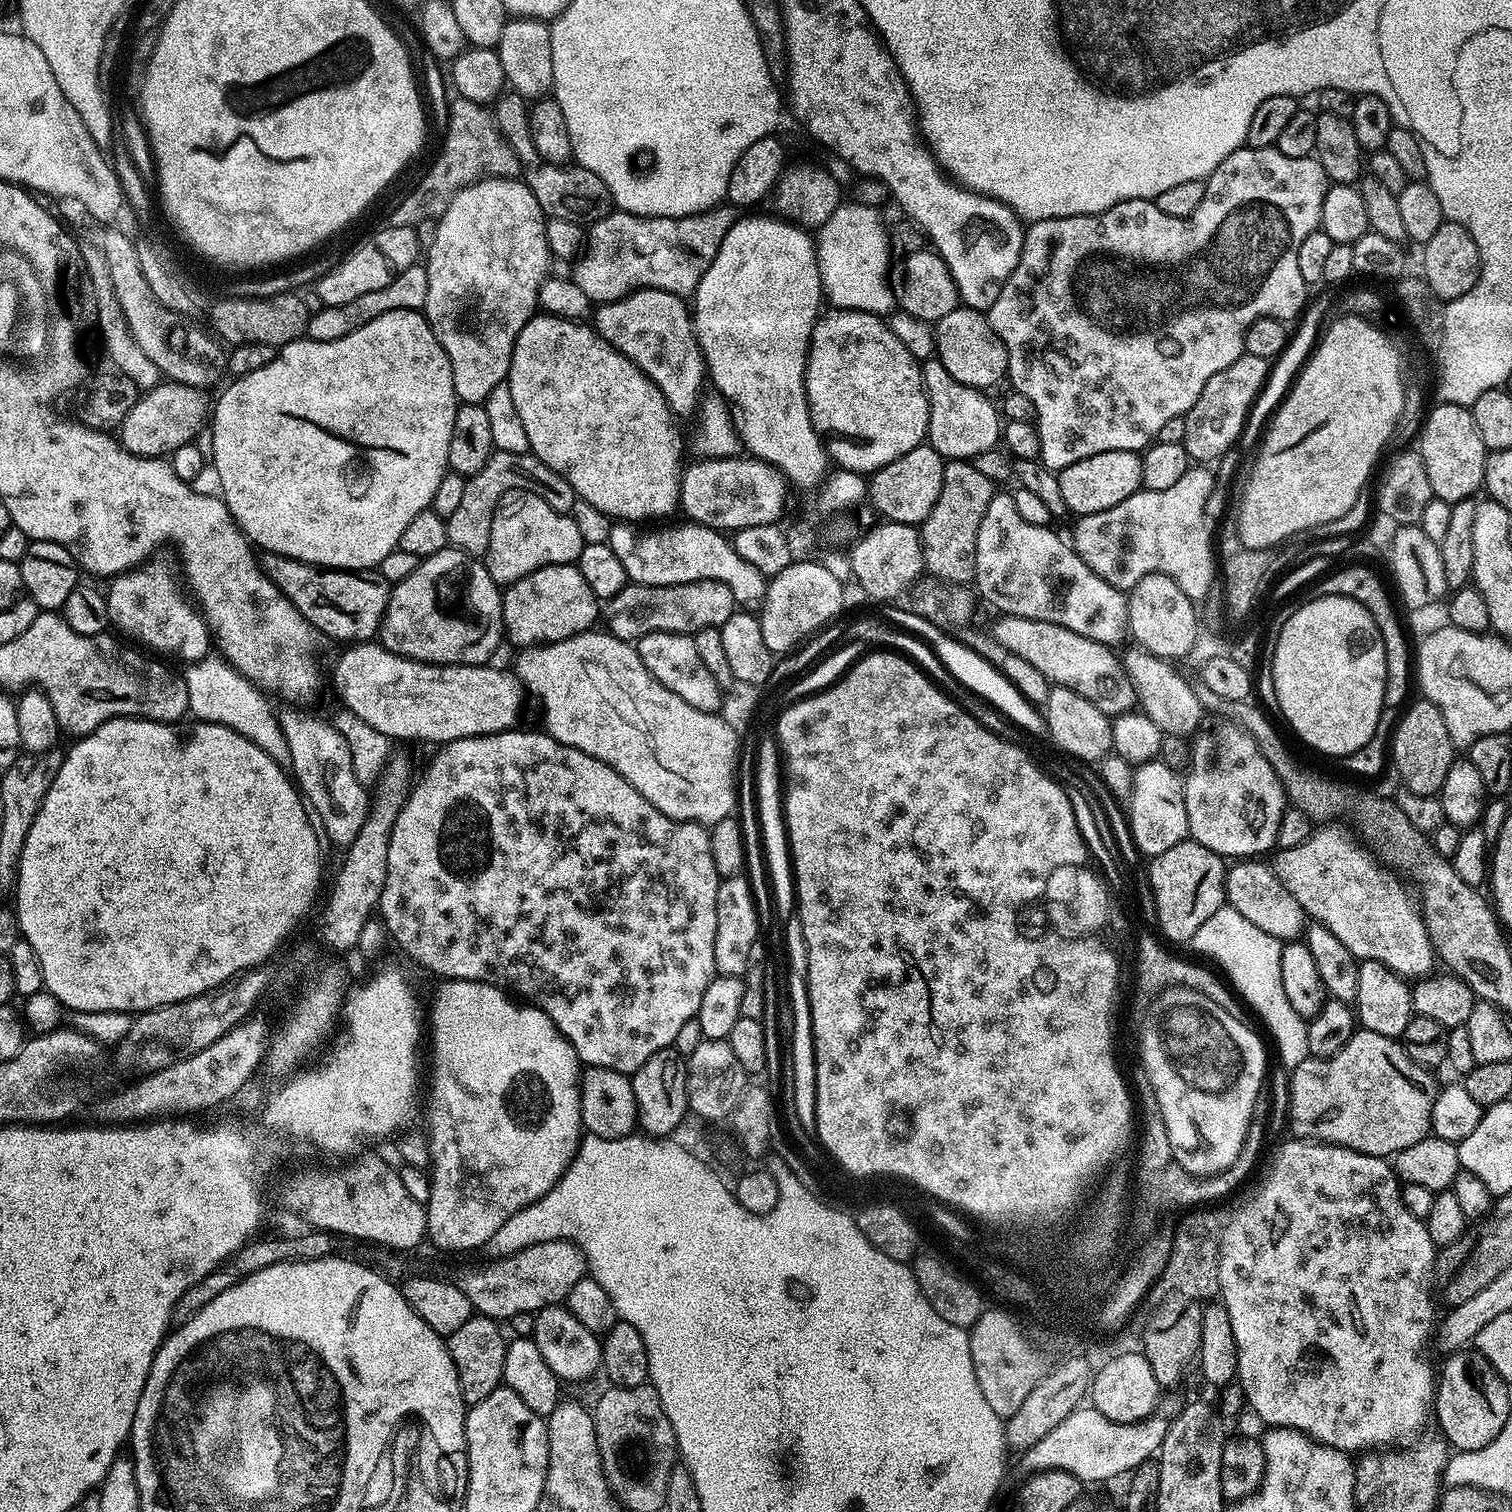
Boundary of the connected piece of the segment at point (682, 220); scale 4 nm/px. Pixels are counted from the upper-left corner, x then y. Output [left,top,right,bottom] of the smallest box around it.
[570,206,734,305]

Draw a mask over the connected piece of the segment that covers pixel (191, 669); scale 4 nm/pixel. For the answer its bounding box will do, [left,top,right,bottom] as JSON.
[183,654,290,765]

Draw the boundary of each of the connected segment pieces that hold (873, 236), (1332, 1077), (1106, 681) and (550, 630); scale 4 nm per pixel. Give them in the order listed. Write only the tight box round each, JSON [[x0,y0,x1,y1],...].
[[816,202,897,318],[1288,1030,1438,1158],[992,614,1137,718],[502,564,602,646]]

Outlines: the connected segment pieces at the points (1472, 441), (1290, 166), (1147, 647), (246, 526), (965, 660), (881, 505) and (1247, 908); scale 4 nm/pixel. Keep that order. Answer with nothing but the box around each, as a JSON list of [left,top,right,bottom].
[[1418,403,1488,504],[986,146,1329,470],[1127,574,1197,662],[210,310,458,570],[888,606,1048,736],[867,444,945,526],[1224,858,1306,942]]

